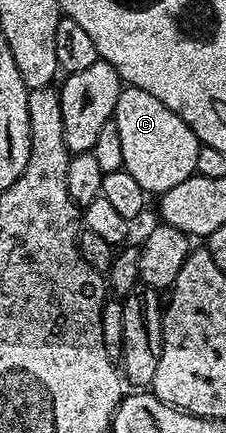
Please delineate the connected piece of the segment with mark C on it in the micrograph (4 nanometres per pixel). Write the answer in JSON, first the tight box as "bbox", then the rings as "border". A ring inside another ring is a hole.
{"bbox":[111,87,201,194],"border":[[[122,87],[111,122],[119,130],[123,145],[123,168],[143,186],[146,194],[171,190],[171,186],[179,186],[179,182],[196,173],[195,158],[199,158],[201,149],[197,136],[175,110],[167,110],[167,106],[163,106],[159,98],[151,98],[147,90]]]}

